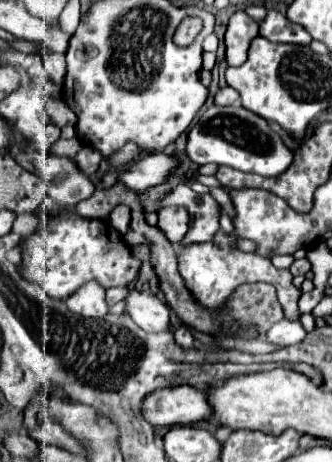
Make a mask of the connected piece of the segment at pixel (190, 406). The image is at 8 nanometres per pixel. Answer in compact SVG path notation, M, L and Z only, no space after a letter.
M169 386L141 402L141 416L153 426L193 424L211 416L207 394L193 386Z

